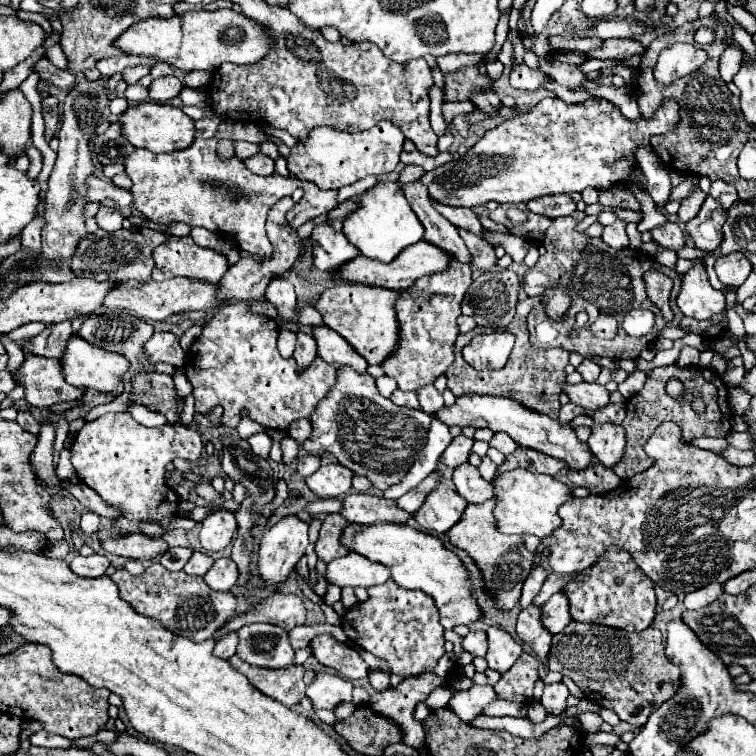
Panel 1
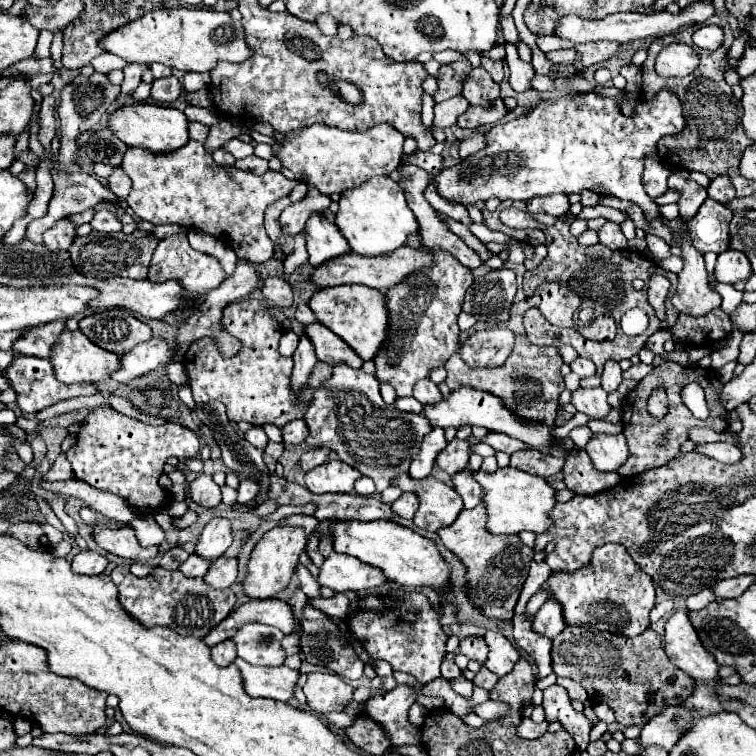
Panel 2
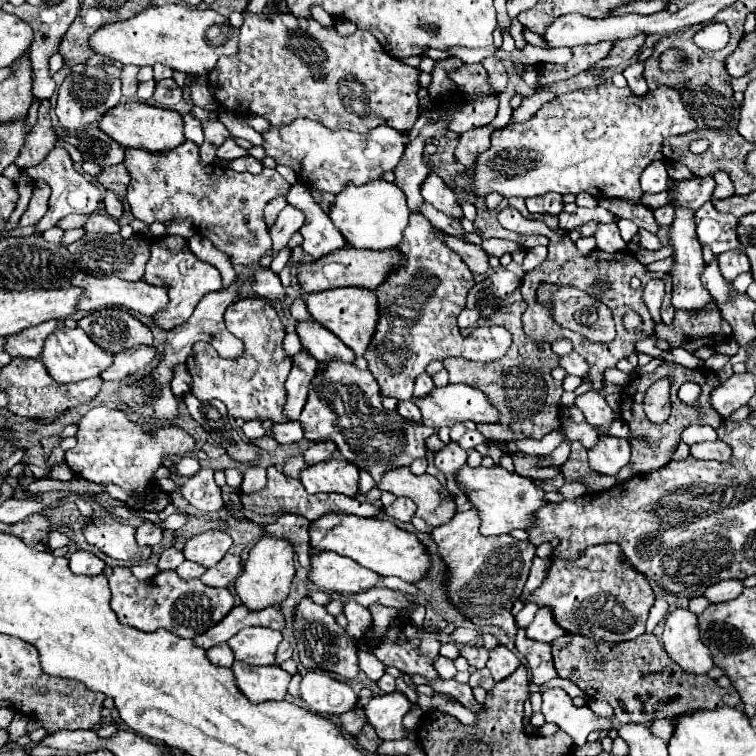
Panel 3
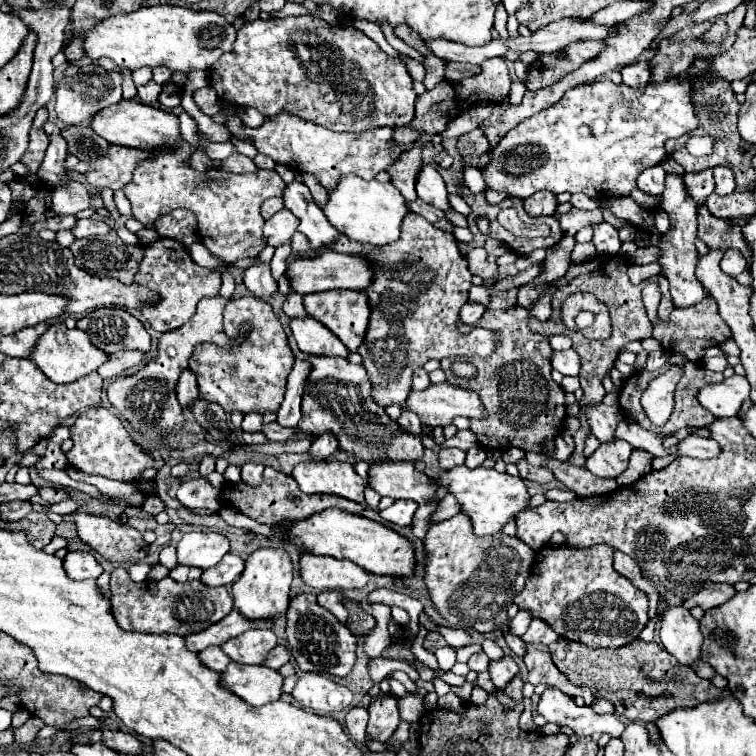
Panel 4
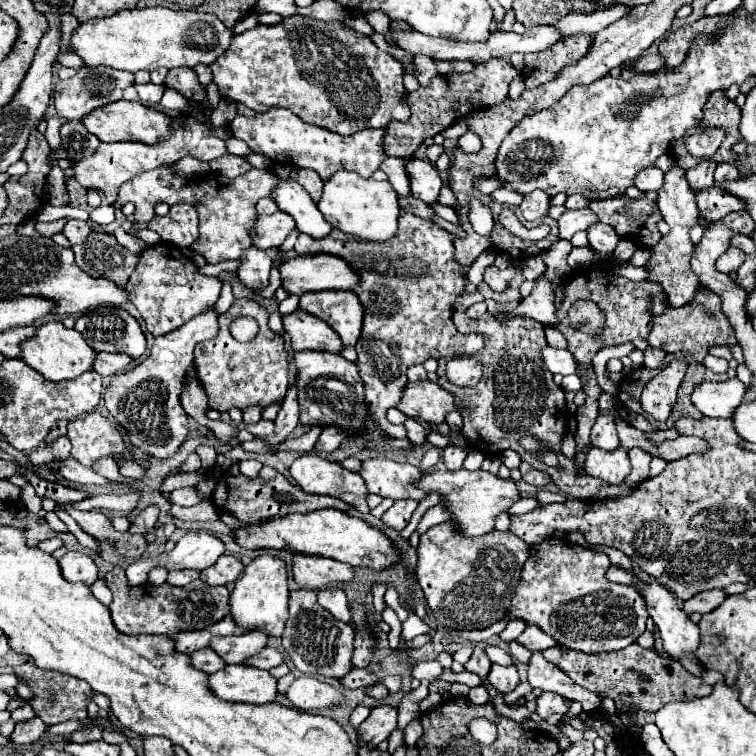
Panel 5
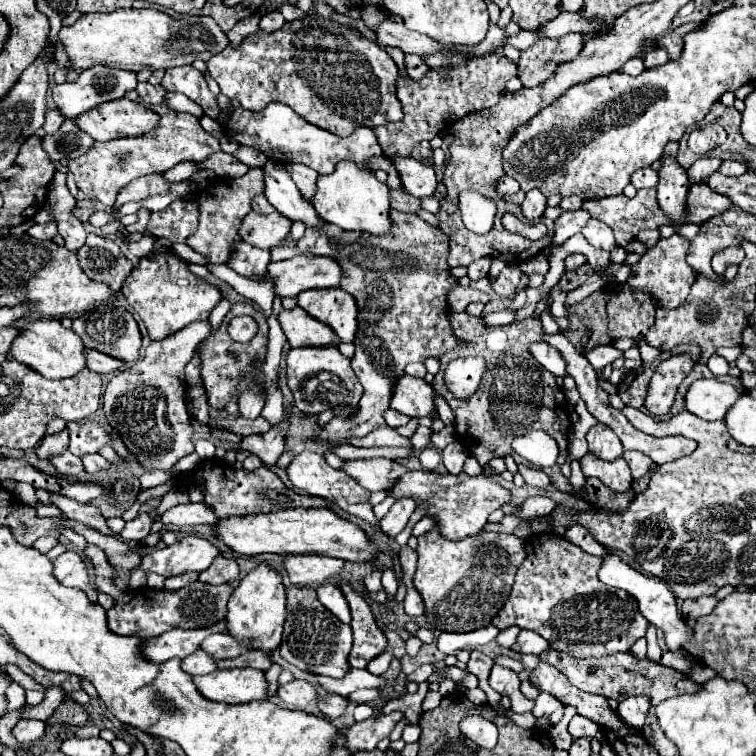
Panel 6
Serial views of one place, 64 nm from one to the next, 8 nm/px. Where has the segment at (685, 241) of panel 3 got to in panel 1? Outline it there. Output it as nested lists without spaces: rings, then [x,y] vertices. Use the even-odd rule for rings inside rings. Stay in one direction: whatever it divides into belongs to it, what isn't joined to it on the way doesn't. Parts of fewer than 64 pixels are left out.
[[[700,258],[692,260],[694,266],[682,276],[682,288],[676,298],[676,306],[684,316],[696,320],[708,320],[716,312],[724,310],[724,294],[714,290],[708,282],[704,262]]]

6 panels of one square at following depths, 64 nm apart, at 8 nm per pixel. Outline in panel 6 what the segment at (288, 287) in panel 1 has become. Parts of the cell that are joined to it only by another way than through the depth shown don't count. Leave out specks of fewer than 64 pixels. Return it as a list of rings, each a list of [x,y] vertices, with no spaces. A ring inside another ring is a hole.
[[[246,242],[232,244],[232,256],[228,258],[226,266],[250,280],[262,280],[266,276],[266,268],[270,264],[270,250],[256,248]]]

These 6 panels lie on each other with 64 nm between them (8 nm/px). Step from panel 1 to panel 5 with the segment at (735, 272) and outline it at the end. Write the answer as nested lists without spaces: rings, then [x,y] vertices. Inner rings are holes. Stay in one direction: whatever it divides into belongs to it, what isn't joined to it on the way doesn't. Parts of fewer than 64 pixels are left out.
[[[730,246],[730,248],[716,260],[716,268],[718,268],[720,272],[728,274],[728,272],[736,272],[742,262],[744,262],[744,252],[738,250],[736,246]]]

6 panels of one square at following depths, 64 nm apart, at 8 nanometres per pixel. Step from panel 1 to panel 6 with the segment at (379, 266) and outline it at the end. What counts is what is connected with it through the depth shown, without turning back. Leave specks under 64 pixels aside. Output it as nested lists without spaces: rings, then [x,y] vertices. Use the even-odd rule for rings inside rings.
[[[294,256],[292,260],[270,262],[266,282],[274,284],[274,296],[298,296],[310,288],[340,286],[340,266],[320,256]]]

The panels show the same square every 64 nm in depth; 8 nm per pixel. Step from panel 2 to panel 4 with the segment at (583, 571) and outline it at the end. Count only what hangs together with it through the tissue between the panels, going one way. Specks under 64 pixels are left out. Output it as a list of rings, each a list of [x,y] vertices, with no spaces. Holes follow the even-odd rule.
[[[546,544],[536,552],[530,576],[526,578],[526,586],[514,598],[514,604],[520,610],[530,610],[532,618],[544,620],[564,640],[580,642],[588,648],[620,648],[624,644],[630,644],[648,624],[648,596],[614,570],[612,554],[612,546],[606,544],[590,548]]]

